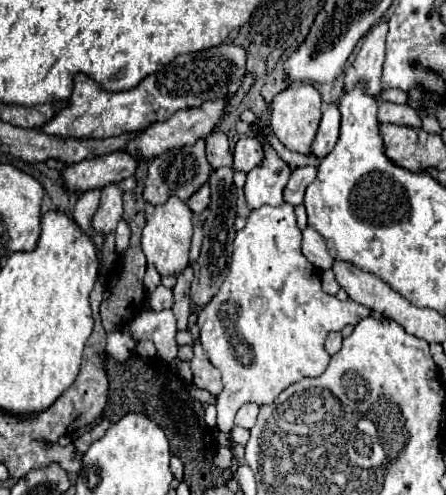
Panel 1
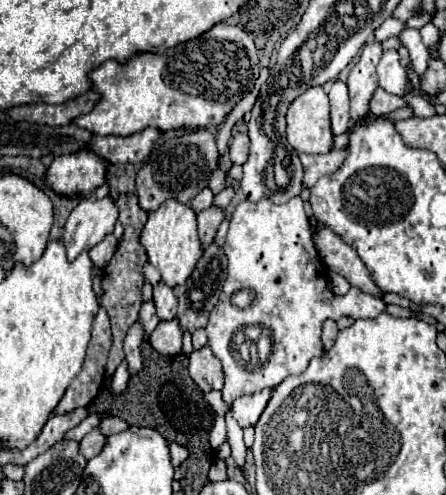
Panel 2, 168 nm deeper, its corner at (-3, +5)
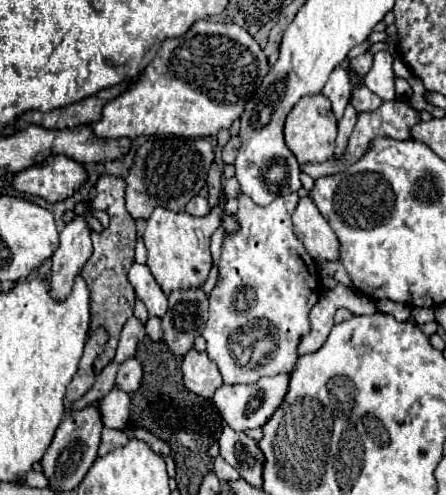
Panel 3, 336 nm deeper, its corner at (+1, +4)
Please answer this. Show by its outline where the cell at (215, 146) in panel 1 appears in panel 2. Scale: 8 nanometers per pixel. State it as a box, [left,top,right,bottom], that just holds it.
[208,168,227,194]

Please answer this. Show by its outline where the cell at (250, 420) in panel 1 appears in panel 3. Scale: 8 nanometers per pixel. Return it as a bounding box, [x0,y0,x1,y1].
[212,373,290,431]

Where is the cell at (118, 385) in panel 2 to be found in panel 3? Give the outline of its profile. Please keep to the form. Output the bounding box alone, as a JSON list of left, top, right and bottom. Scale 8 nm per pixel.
[100,389,130,429]

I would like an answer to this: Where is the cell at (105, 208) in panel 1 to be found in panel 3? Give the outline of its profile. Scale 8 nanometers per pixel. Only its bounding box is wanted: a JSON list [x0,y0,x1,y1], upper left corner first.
[48,215,92,301]

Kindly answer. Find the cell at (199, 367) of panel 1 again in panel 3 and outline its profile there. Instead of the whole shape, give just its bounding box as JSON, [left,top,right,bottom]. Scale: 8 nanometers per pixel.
[182,349,222,399]

